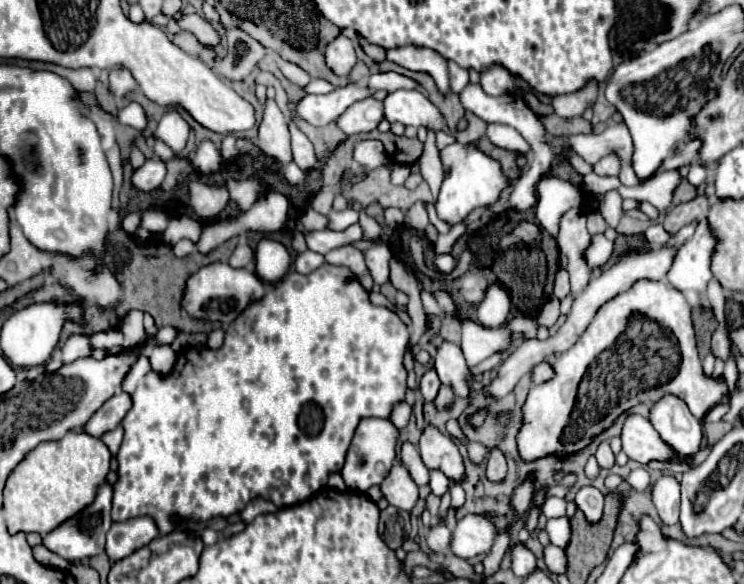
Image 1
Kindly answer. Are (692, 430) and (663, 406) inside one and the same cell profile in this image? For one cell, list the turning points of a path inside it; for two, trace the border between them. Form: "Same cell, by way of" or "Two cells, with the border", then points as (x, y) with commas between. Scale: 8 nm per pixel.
Same cell, by way of (672, 436)

